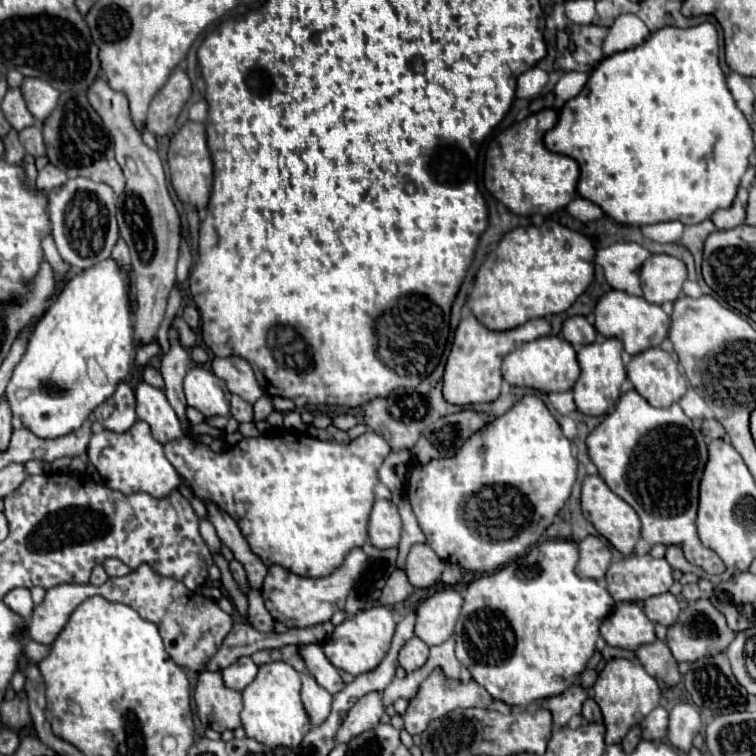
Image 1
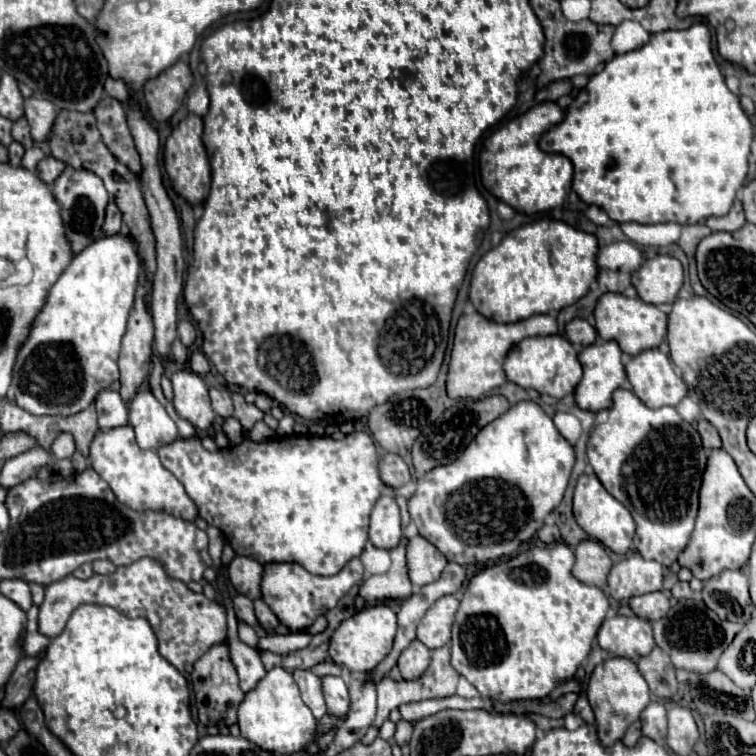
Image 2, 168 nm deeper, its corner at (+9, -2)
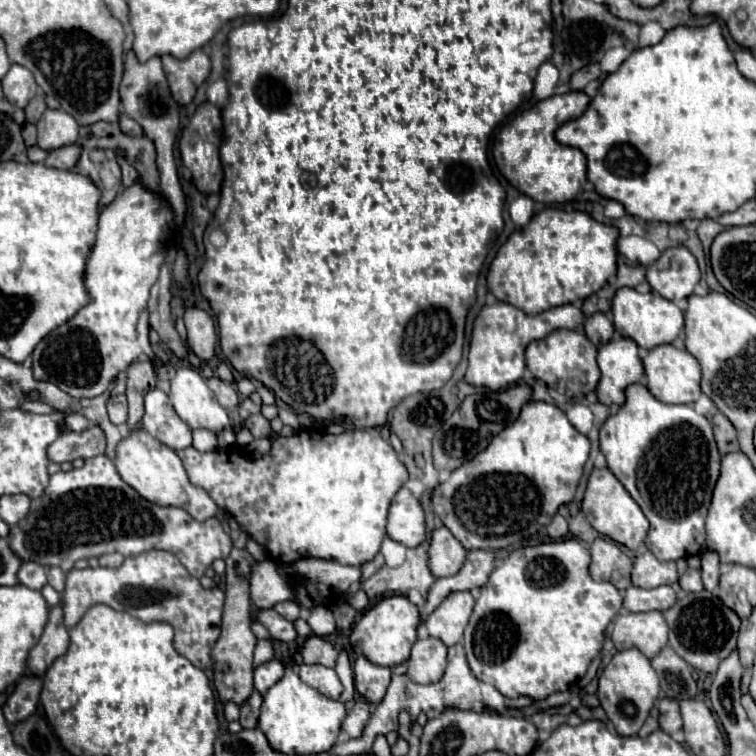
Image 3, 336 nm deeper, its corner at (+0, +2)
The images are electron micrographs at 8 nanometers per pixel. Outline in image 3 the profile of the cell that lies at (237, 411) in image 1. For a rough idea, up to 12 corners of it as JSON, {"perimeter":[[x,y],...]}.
{"perimeter":[[213,376],[207,384],[223,408],[239,404],[233,384]]}

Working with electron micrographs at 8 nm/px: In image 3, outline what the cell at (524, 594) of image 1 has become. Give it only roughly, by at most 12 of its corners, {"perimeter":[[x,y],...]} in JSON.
{"perimeter":[[577,538],[513,550],[463,642],[541,700],[585,676],[623,606]]}

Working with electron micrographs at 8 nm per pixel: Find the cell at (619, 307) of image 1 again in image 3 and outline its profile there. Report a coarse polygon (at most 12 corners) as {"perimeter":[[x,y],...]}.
{"perimeter":[[617,290],[613,324],[641,348],[673,342],[683,310],[659,294]]}

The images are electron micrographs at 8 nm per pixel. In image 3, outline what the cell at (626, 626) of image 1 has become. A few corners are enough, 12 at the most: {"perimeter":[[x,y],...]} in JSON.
{"perimeter":[[657,610],[619,614],[611,640],[653,658],[667,644],[667,622]]}

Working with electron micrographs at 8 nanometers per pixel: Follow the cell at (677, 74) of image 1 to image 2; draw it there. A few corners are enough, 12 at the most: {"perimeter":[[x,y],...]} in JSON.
{"perimeter":[[704,24],[650,34],[540,138],[614,222],[724,216],[752,124]]}

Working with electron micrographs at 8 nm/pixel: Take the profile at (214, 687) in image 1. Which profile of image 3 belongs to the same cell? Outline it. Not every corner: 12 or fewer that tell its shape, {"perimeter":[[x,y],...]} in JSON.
{"perimeter":[[231,550],[213,684],[221,702],[253,692],[249,578],[255,560]]}

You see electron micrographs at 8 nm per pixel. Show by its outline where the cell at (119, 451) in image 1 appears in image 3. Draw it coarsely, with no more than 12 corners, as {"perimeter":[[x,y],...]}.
{"perimeter":[[145,430],[117,446],[119,476],[197,520],[219,512],[181,458]]}

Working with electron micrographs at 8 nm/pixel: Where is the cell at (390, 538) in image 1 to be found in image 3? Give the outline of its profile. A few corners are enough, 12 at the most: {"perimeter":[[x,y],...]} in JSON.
{"perimeter":[[401,488],[387,534],[409,548],[425,542],[421,500]]}

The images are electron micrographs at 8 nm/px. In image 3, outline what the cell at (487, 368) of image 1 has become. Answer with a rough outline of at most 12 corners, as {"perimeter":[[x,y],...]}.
{"perimeter":[[507,302],[473,324],[471,386],[521,380],[525,348],[585,316],[577,304],[529,316]]}

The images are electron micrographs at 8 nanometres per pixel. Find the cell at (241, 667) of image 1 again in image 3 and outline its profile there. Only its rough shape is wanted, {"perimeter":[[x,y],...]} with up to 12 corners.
{"perimeter":[[279,660],[261,664],[255,672],[255,688],[265,694],[283,678]]}

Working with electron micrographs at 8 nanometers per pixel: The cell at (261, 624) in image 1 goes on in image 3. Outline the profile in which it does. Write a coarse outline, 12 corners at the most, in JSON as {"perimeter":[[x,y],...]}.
{"perimeter":[[279,602],[275,606],[283,618],[295,622],[301,616],[297,602]]}

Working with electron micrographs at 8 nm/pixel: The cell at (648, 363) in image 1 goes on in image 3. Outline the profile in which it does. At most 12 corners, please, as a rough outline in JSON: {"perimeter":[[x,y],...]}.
{"perimeter":[[671,344],[643,358],[647,388],[665,404],[701,396],[695,356]]}

